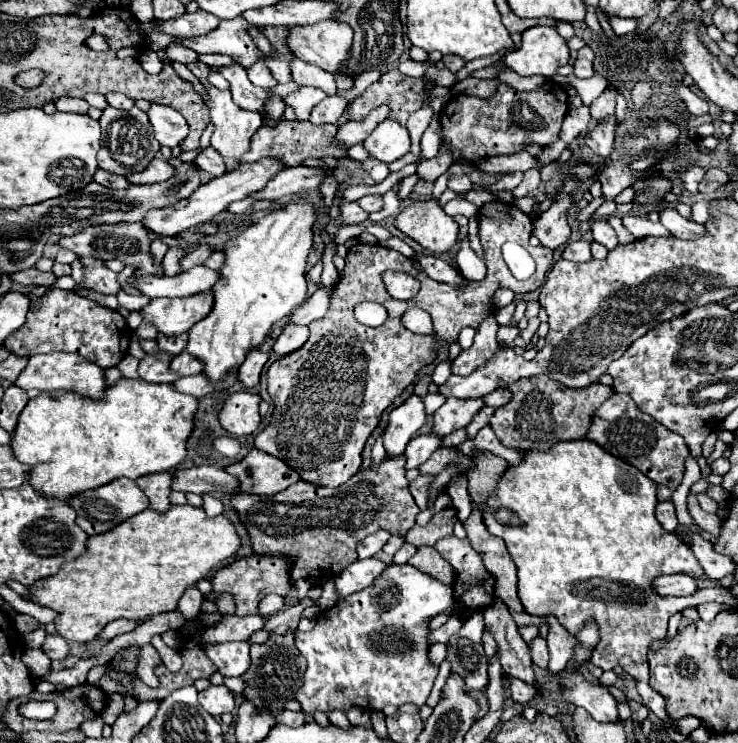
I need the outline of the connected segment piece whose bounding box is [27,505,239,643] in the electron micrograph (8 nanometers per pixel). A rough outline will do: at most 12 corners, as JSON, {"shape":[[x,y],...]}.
{"shape":[[203,507],[145,509],[29,585],[55,629],[175,611],[239,535]]}

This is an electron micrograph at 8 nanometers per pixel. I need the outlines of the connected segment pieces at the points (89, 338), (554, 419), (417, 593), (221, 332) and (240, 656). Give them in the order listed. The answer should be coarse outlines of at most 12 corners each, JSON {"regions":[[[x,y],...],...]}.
{"regions":[[[47,289],[3,347],[21,357],[79,353],[101,369],[125,357],[119,311]],[[519,379],[489,425],[505,447],[583,439],[613,389]],[[391,563],[295,633],[303,713],[425,705],[453,587]],[[289,201],[223,245],[187,351],[213,385],[307,299],[317,209]],[[249,643],[207,645],[223,677],[241,677],[251,665]]]}

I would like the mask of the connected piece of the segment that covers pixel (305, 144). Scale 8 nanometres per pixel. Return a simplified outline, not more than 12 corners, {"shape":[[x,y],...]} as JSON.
{"shape":[[281,119],[263,125],[239,163],[277,157],[349,157],[335,125]]}

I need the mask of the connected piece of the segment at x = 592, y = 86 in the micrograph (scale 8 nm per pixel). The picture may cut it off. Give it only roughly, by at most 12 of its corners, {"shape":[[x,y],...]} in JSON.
{"shape":[[554,75],[558,84],[570,83],[583,105],[590,106],[606,89],[607,80],[599,75],[580,79]]}

